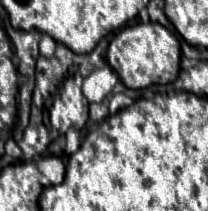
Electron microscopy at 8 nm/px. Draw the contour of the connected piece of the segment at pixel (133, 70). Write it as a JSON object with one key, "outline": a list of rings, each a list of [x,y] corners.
{"outline":[[[157,22],[149,24],[135,24],[125,26],[115,38],[109,42],[107,48],[107,62],[117,72],[121,82],[127,88],[147,88],[151,84],[169,84],[175,82],[179,76],[179,62],[181,62],[181,48],[175,34],[171,34],[165,26]]]}

